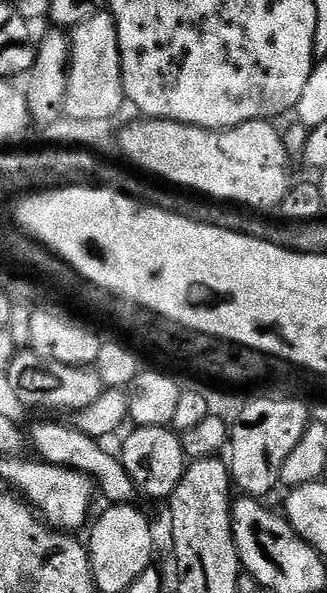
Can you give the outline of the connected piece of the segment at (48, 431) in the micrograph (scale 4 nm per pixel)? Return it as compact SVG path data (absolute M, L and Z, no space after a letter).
M36 422L30 430L30 446L36 449L35 457L42 462L48 462L51 466L65 466L67 470L82 472L105 494L112 504L128 504L137 497L134 488L134 480L126 472L119 457L115 453L107 454L97 439L86 436L75 425L63 426L60 422Z

